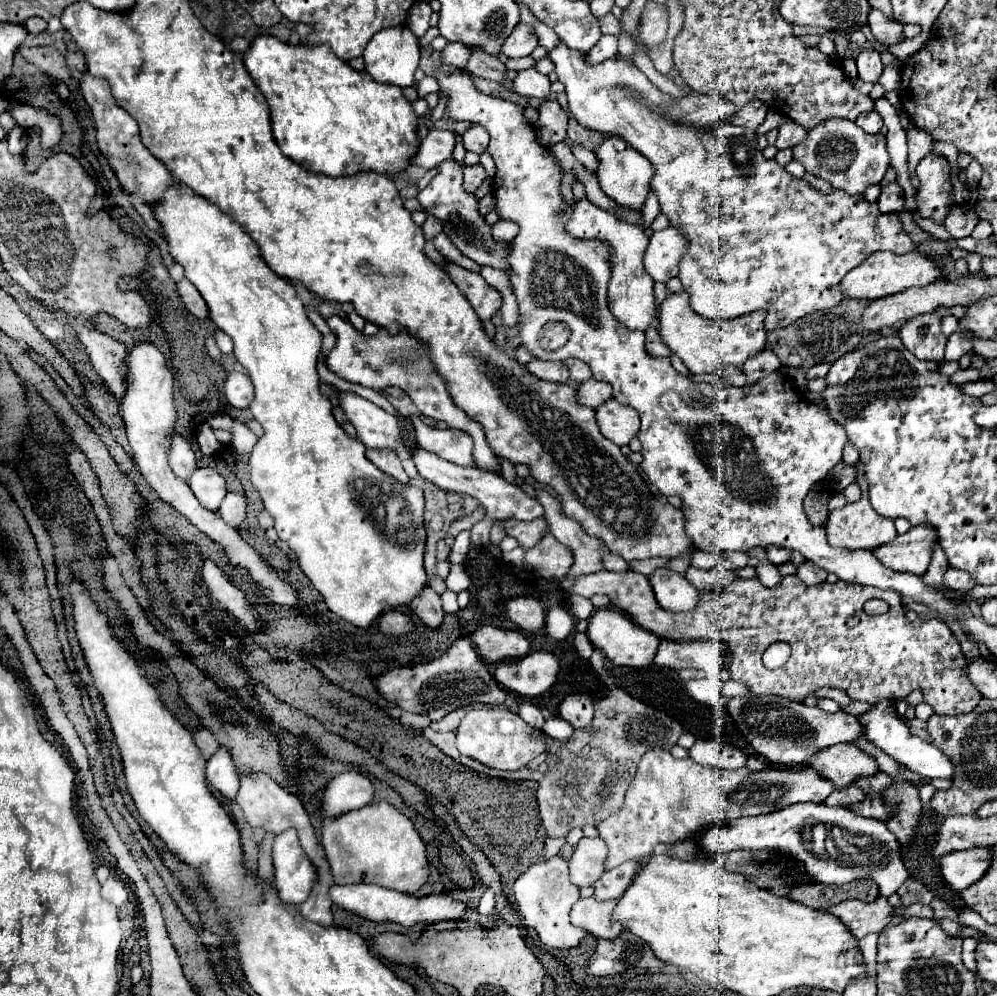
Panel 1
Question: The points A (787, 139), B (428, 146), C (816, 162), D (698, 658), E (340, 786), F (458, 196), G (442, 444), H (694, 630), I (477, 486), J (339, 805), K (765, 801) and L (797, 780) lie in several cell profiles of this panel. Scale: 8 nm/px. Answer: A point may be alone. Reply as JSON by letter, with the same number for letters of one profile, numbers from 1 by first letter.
{"A":1,"B":2,"C":3,"D":4,"E":5,"F":6,"G":7,"H":8,"I":9,"J":5,"K":10,"L":10}

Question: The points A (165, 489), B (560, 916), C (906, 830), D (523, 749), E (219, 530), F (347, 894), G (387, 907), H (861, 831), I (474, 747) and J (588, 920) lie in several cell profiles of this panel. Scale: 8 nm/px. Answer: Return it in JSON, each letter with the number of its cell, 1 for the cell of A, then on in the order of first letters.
{"A":1,"B":2,"C":3,"D":4,"E":1,"F":5,"G":5,"H":6,"I":4,"J":7}

